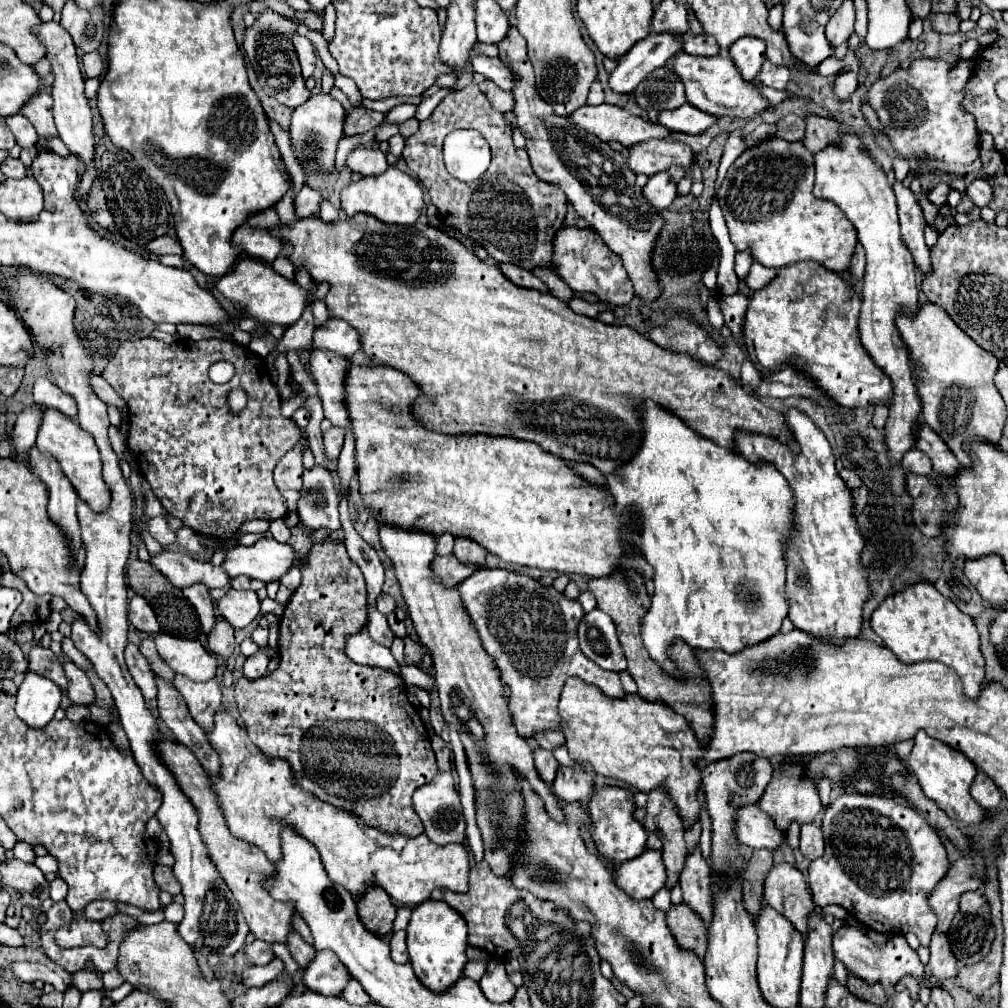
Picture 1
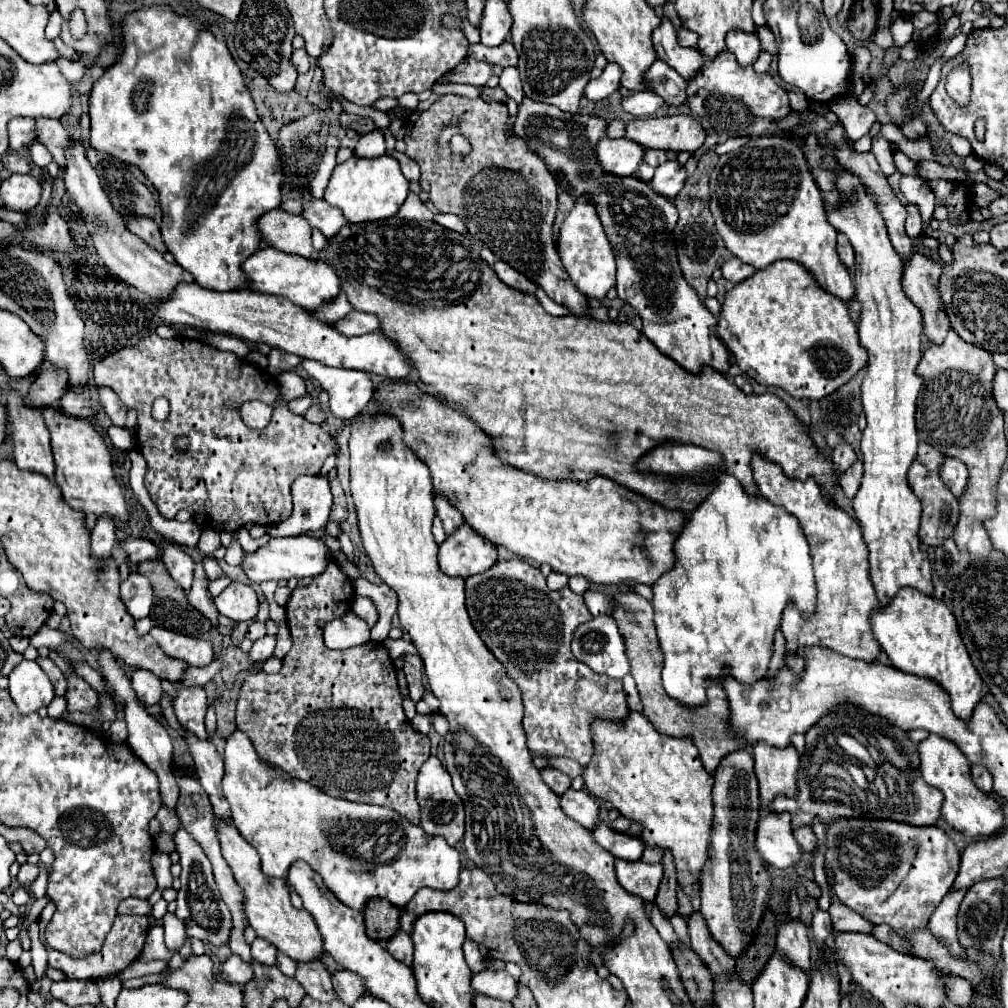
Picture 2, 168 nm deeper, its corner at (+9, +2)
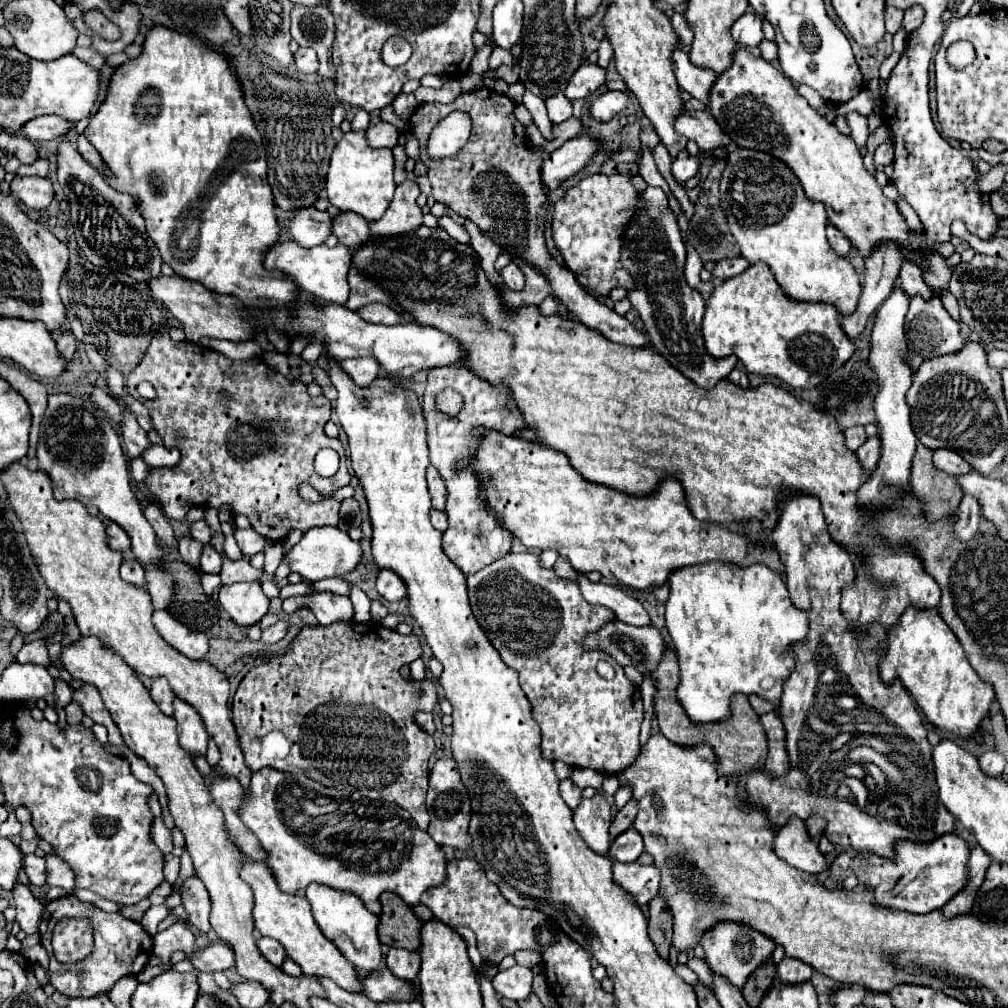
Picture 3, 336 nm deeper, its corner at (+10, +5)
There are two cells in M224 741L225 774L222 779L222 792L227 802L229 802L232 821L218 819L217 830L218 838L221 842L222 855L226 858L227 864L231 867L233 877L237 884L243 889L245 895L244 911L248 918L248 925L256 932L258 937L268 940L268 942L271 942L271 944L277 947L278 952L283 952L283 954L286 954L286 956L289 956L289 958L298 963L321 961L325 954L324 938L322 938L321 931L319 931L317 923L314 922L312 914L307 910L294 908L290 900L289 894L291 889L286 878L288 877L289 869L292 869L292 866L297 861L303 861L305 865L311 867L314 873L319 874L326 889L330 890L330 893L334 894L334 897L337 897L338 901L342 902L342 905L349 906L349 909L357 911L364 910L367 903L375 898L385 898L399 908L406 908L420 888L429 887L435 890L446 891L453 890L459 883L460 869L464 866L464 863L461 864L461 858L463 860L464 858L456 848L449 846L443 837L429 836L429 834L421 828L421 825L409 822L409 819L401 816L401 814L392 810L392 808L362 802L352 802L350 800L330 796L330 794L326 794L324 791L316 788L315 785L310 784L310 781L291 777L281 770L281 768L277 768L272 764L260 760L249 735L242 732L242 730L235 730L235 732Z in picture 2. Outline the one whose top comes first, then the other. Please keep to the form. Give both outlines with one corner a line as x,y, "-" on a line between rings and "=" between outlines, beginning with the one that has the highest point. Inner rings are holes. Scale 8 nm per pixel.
235,730
225,741
225,774
222,779
222,792
225,795
225,799
229,802
230,813
232,816
232,824
239,830
239,834
249,842
254,849
257,850
260,857
261,870
263,874
268,875
269,878
280,878
286,880
288,877
289,869
297,861
303,861
305,865
311,867
314,873
321,876
323,884
326,889
330,890
330,893
337,897
338,901
342,902
342,905
349,906
349,909
362,911
366,908
367,903
375,898
385,898
392,904
399,908
406,908
413,896
420,888
429,887
435,890
453,890
459,883
460,869
463,868
464,863
461,864
461,858
464,860
462,854
460,854
456,848
449,846
446,840
441,836
429,836
421,825
413,824
409,822
409,819
401,816
397,811
386,806
379,806
375,804
366,804
362,802
352,802
350,800
344,800
326,794
324,791
316,788
315,785
310,784
310,781
300,780
299,778
293,778
281,768
277,768
272,764
260,760
257,755
257,751
245,732
242,730
=
218,819
218,838
221,842
222,855
231,867
233,877
245,895
244,911
248,925
258,937
264,938
298,963
321,961
325,954
324,938
314,922
312,914
304,909
294,908
290,900
288,881
280,878
269,878
263,874
260,857
254,846
251,846
235,828
232,821

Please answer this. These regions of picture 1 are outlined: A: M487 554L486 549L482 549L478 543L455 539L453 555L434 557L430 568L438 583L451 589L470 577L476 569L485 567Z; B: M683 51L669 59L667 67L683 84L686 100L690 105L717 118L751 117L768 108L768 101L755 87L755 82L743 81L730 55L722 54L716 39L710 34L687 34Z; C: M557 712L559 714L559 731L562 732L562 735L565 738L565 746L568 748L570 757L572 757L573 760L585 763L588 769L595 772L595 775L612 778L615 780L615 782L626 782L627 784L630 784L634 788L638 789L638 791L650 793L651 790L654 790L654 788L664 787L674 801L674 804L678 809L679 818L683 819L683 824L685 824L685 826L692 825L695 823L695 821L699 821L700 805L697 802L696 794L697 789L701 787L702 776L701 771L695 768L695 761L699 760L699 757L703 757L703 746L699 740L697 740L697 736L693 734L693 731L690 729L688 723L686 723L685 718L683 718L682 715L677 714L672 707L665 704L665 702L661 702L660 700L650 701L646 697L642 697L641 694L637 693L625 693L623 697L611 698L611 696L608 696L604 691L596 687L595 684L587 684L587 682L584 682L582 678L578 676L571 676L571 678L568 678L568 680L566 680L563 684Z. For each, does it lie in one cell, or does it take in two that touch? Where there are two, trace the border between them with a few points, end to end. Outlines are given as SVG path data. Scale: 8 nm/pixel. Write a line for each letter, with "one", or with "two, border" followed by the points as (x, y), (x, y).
A: two, border (453, 555), (460, 562), (471, 563), (477, 568)
B: two, border (683, 51), (709, 56), (717, 53), (721, 54)
C: one

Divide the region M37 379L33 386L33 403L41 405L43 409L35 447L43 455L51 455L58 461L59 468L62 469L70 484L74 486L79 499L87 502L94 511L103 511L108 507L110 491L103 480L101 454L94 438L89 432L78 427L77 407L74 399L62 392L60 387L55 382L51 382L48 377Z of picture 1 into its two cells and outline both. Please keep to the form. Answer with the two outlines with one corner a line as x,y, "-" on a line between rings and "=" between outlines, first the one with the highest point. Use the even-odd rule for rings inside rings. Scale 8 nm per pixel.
48,377
37,379
33,386
33,403
41,405
41,407
57,408
62,415
76,419
77,407
74,399
62,392
60,387
55,382
51,382
=
43,407
35,447
43,455
51,455
58,461
66,479
74,486
79,499
88,503
94,511
103,511
108,507
110,491
103,480
101,454
94,438
78,427
76,419
62,415
57,408

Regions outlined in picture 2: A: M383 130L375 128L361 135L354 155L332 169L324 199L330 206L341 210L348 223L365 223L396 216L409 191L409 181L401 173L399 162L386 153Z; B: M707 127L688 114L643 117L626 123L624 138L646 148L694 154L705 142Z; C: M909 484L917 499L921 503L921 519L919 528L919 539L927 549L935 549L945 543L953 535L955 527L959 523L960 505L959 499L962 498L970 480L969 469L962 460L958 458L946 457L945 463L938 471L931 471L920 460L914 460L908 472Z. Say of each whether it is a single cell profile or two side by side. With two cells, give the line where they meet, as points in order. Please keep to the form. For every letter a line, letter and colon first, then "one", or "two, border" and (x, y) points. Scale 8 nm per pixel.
A: two, border (385, 153), (377, 157), (359, 157), (356, 154), (354, 155)
B: one
C: two, border (938, 470), (942, 481), (958, 499)

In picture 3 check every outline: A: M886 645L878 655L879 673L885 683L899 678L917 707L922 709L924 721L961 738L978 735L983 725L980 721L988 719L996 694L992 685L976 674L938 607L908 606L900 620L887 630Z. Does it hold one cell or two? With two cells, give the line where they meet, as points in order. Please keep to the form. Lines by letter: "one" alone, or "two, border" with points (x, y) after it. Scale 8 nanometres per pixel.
A: one

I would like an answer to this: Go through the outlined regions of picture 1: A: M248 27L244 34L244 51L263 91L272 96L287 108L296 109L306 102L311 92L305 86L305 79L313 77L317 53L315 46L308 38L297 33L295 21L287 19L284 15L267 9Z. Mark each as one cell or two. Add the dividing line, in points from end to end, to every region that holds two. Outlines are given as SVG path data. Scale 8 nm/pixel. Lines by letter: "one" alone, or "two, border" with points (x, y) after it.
A: two, border (296, 33), (294, 32), (289, 37), (290, 44), (297, 57), (301, 74), (305, 78)

